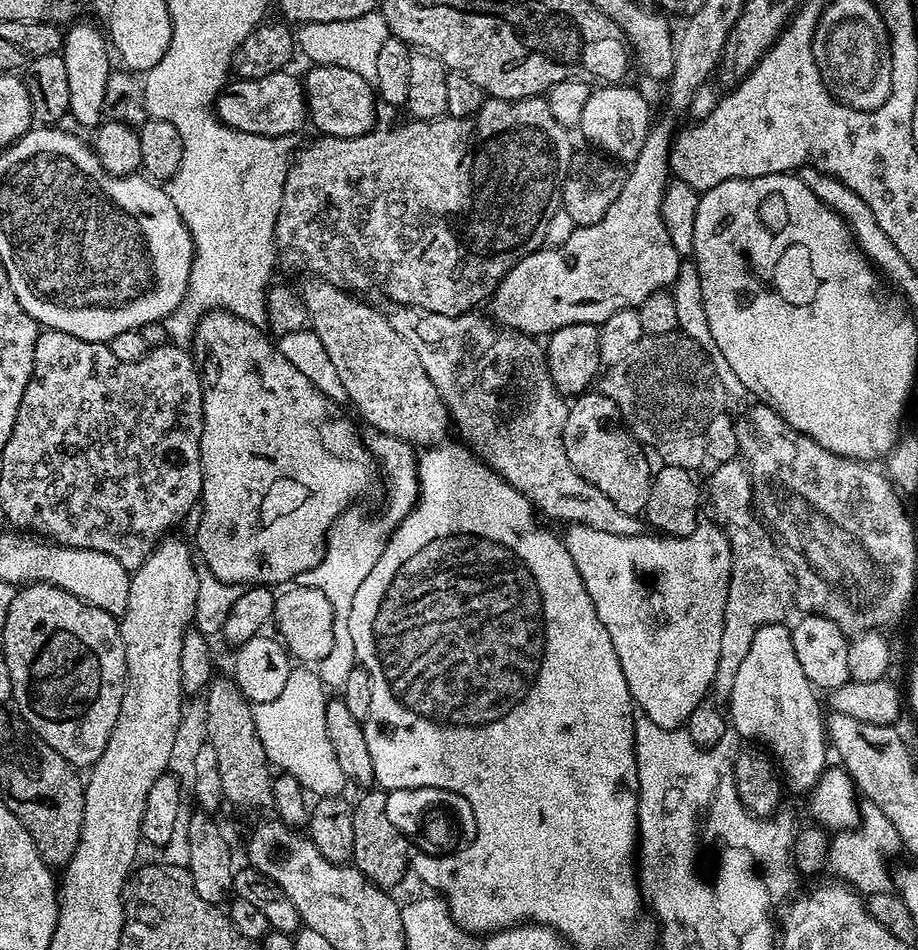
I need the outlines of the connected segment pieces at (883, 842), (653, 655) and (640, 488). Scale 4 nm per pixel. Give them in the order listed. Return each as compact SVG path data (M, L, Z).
M860 800L860 815L860 823L855 828L837 831L831 837L827 871L833 872L837 881L855 888L861 894L893 891L894 872L891 867L888 869L888 863L892 855L902 848L898 830L894 830L890 818L886 818L886 814L882 814L882 810L878 810L878 806L869 800Z
M708 518L701 519L689 536L623 536L606 534L606 530L594 530L585 524L567 525L566 531L562 536L564 545L570 550L570 558L574 558L574 566L578 566L578 574L582 574L586 594L594 602L610 642L614 642L635 707L663 728L684 726L691 712L706 700L718 670L718 646L722 646L726 594L732 573L732 551L726 534Z
M589 390L571 401L564 427L564 445L566 458L570 458L570 466L574 466L574 470L578 470L582 478L586 478L586 482L598 486L598 490L602 490L602 494L606 494L610 502L618 506L618 510L626 510L626 514L631 516L640 516L643 513L646 498L650 498L654 468L653 465L648 465L649 457L645 449L621 423L618 406L614 406L610 398L606 398L599 390Z

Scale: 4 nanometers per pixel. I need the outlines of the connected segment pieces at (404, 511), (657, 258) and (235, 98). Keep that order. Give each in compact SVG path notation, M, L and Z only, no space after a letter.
M365 427L362 432L364 444L373 457L382 464L386 484L386 502L380 514L374 516L364 512L360 506L350 506L332 524L325 541L322 562L310 571L296 576L295 585L314 587L322 592L333 610L333 646L330 653L316 664L320 681L329 689L341 689L357 663L354 642L349 630L350 610L353 598L362 581L373 570L382 551L392 539L395 529L402 524L420 499L419 455L417 449L402 439L384 434L380 430Z
M653 123L646 134L646 142L642 142L642 150L638 150L638 158L631 161L630 171L624 178L622 194L618 194L618 198L614 198L614 202L610 206L610 210L606 210L602 222L598 222L594 226L573 227L570 238L566 238L566 242L555 246L545 246L536 252L531 252L528 256L523 256L503 276L500 280L500 285L497 286L495 292L490 297L490 305L492 304L492 313L490 313L490 316L495 323L505 328L513 328L516 332L525 332L528 336L544 338L553 332L562 330L562 326L574 326L575 324L594 324L600 326L612 314L617 314L618 311L626 310L627 308L638 309L640 304L646 302L655 292L671 289L672 283L678 278L678 270L682 263L682 257L678 250L674 250L674 242L670 242L670 234L666 230L666 222L662 218L662 210L660 207L662 206L664 192L668 189L670 183L670 161L672 158L673 139L674 128L671 128L668 124Z
M281 70L274 74L266 74L266 78L233 79L225 84L223 92L216 98L214 111L216 118L226 126L238 129L239 132L249 132L259 136L287 136L294 134L308 120L308 101L304 99L304 86L301 77L291 76L291 71Z

